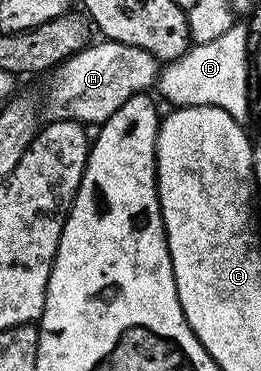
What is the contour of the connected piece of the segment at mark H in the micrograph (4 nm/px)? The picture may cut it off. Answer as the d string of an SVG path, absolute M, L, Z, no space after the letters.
M102 39L100 43L70 56L52 73L45 108L43 104L44 115L46 112L50 121L77 120L86 126L100 126L123 106L123 102L127 102L127 98L148 93L156 85L159 61L147 54L147 50L114 40Z

